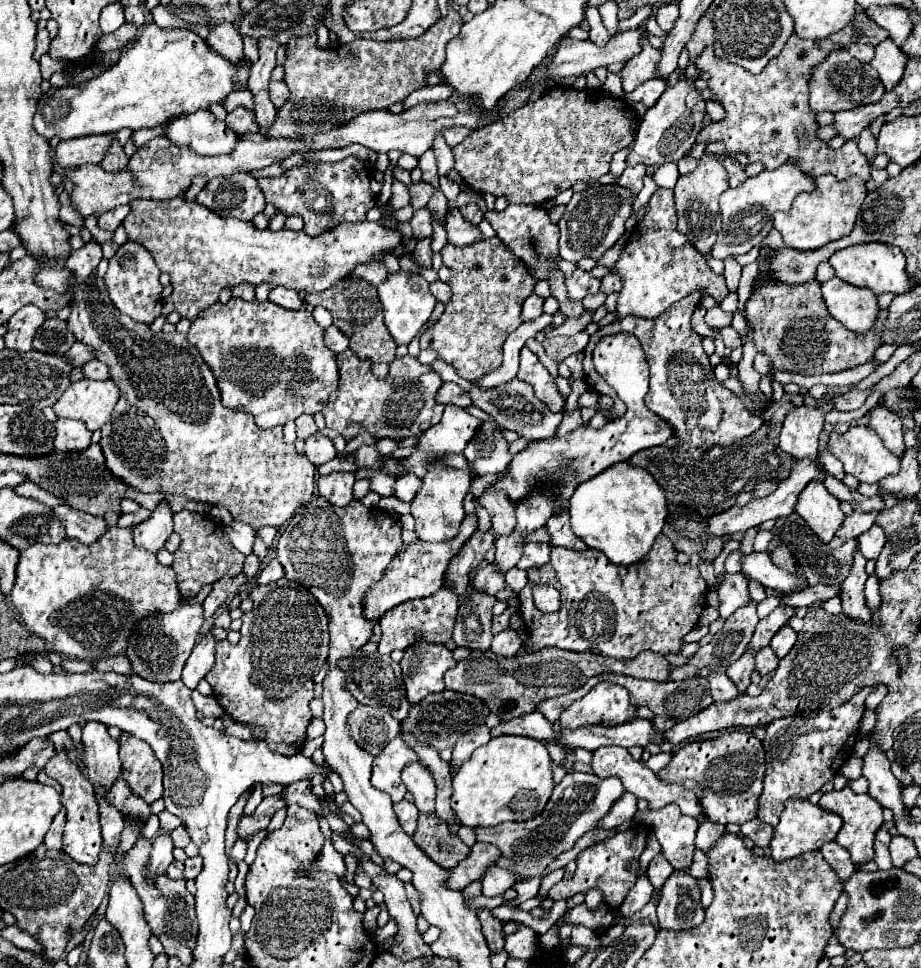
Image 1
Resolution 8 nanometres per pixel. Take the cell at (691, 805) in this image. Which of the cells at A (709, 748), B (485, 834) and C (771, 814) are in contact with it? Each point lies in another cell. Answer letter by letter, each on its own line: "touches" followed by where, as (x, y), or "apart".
A: touches (688, 790)
B: touches (610, 777)
C: apart

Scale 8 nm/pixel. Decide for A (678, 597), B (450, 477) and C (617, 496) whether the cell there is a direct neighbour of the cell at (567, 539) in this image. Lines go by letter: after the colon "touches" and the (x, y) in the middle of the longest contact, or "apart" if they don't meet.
A: touches (569, 548)
B: apart
C: touches (574, 532)

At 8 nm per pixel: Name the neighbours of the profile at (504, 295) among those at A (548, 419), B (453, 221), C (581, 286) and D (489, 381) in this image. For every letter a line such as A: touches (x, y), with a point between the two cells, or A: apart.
A: touches (454, 369)
B: touches (464, 246)
C: apart
D: touches (502, 355)

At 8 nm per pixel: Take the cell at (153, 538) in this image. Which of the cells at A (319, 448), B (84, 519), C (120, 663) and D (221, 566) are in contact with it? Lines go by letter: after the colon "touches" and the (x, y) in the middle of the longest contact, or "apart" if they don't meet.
A: apart
B: apart
C: apart
D: touches (172, 523)

